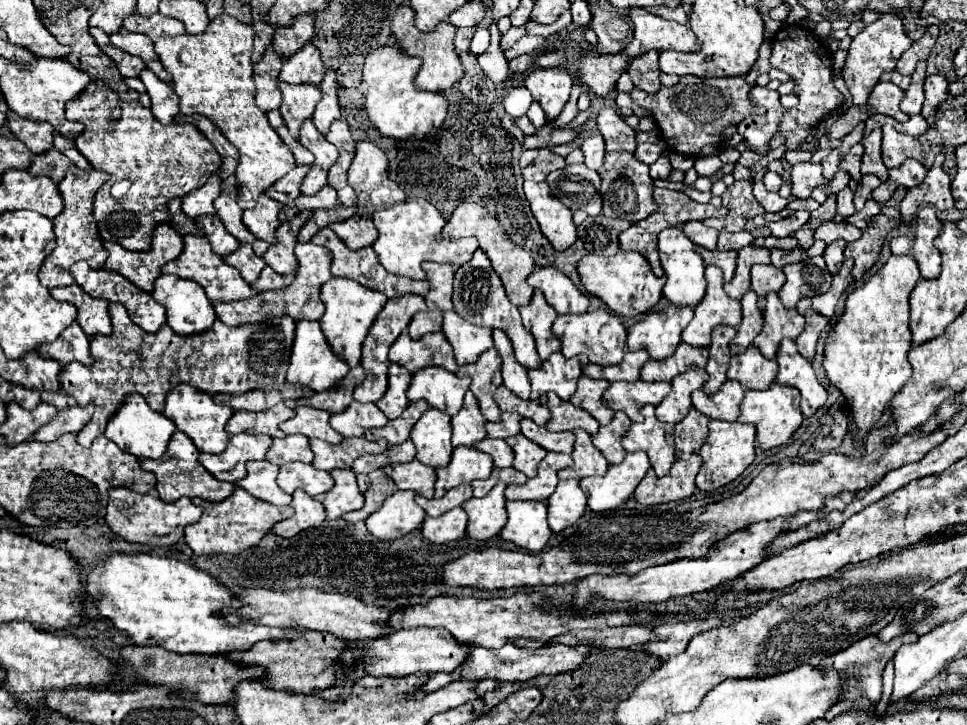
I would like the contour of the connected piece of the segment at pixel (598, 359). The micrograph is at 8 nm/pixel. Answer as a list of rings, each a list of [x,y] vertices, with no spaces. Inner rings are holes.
[[[606,309],[588,311],[582,315],[558,315],[552,325],[552,333],[560,339],[564,357],[576,357],[584,353],[592,363],[598,363],[602,367],[620,363],[626,351],[626,327],[618,319],[618,315]]]

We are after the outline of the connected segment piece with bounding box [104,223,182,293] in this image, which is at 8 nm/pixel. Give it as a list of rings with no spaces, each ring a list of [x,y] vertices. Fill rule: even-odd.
[[[160,223],[160,225],[154,229],[152,247],[150,247],[148,251],[142,251],[142,253],[128,251],[128,249],[120,247],[118,243],[112,243],[112,241],[106,241],[104,247],[106,247],[106,251],[108,251],[108,259],[106,259],[106,263],[104,263],[104,269],[124,275],[124,277],[126,277],[128,281],[132,281],[136,287],[140,287],[140,289],[144,289],[144,291],[150,293],[156,277],[162,273],[162,267],[164,267],[168,261],[176,259],[176,257],[182,253],[182,237],[180,237],[168,223]]]

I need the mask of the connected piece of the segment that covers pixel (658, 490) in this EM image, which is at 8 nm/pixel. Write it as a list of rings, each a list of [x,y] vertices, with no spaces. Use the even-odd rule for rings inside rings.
[[[692,453],[688,461],[676,459],[670,473],[664,477],[656,477],[652,469],[644,475],[640,485],[634,491],[634,497],[642,505],[658,505],[658,503],[670,503],[678,499],[686,499],[696,489],[696,473],[700,471],[702,461],[698,453]]]

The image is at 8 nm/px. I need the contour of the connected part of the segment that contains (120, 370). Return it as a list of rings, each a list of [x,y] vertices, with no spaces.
[[[110,303],[108,311],[114,331],[112,335],[92,337],[90,351],[94,355],[94,365],[86,367],[72,363],[60,373],[62,391],[74,395],[80,405],[96,405],[90,423],[78,433],[78,443],[82,447],[92,445],[92,441],[104,433],[108,419],[120,409],[126,397],[136,391],[144,393],[146,403],[154,411],[162,411],[166,393],[178,383],[188,383],[206,393],[234,395],[250,389],[272,389],[286,383],[290,349],[296,333],[296,321],[292,321],[292,317],[276,317],[272,321],[238,327],[228,327],[216,319],[204,333],[178,335],[168,325],[162,325],[158,333],[144,333],[132,323],[120,303]]]

